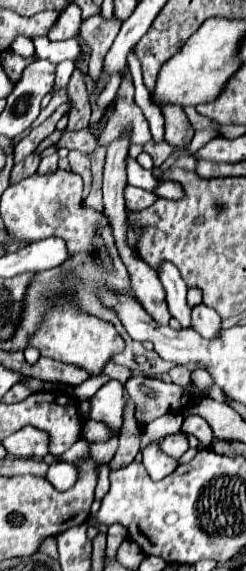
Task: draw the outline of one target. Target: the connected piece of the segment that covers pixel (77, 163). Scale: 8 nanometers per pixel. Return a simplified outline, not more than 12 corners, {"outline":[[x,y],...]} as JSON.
{"outline":[[76,150],[67,156],[70,170],[84,182],[83,202],[92,185],[90,155]]}

